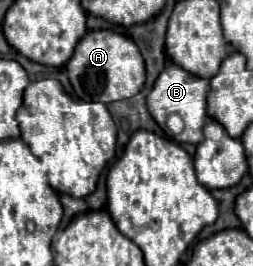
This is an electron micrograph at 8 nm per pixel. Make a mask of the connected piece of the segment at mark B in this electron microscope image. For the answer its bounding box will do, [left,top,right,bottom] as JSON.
[147,63,209,145]

